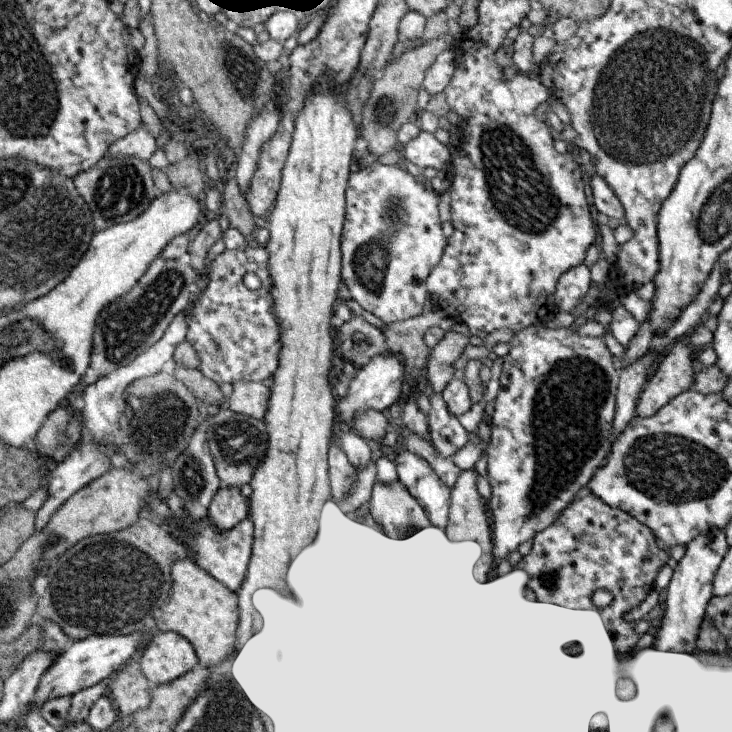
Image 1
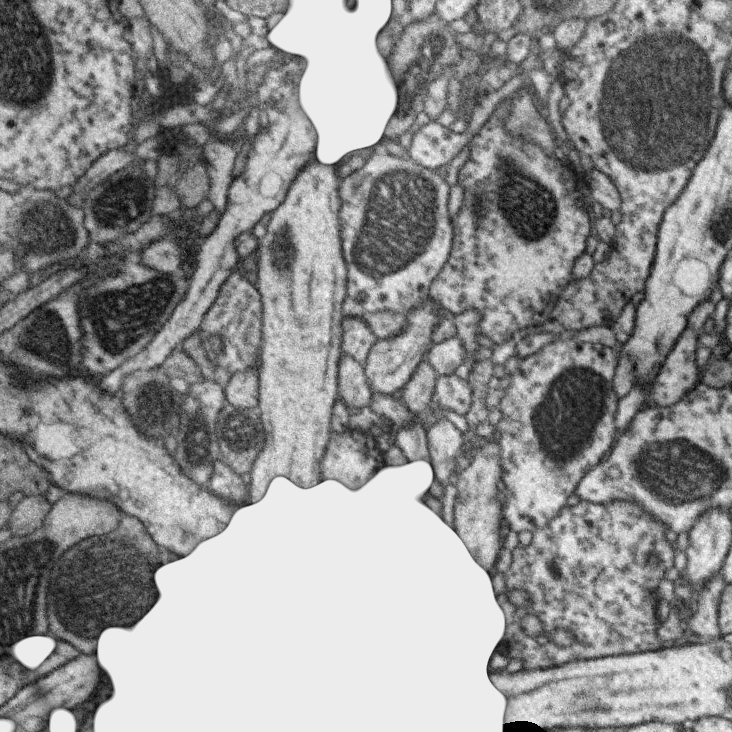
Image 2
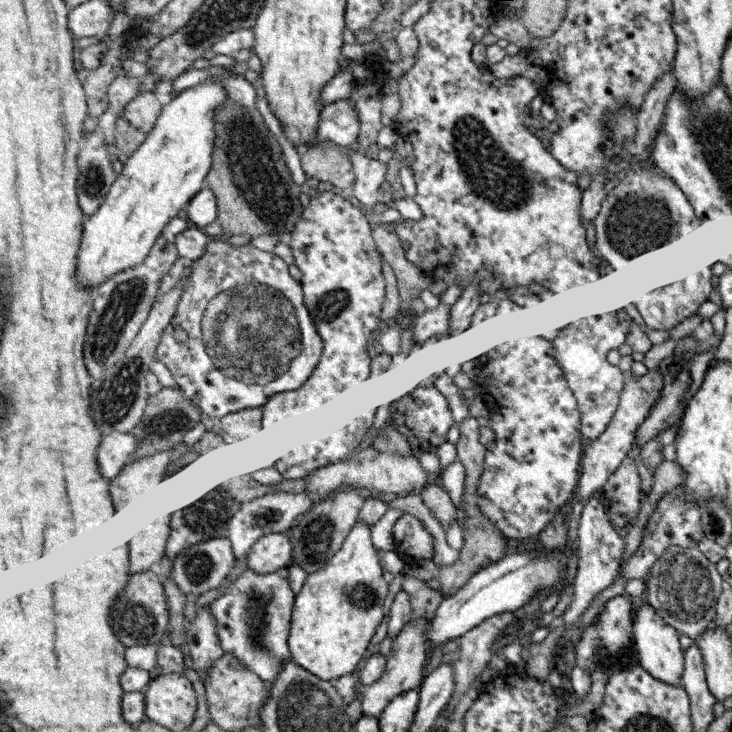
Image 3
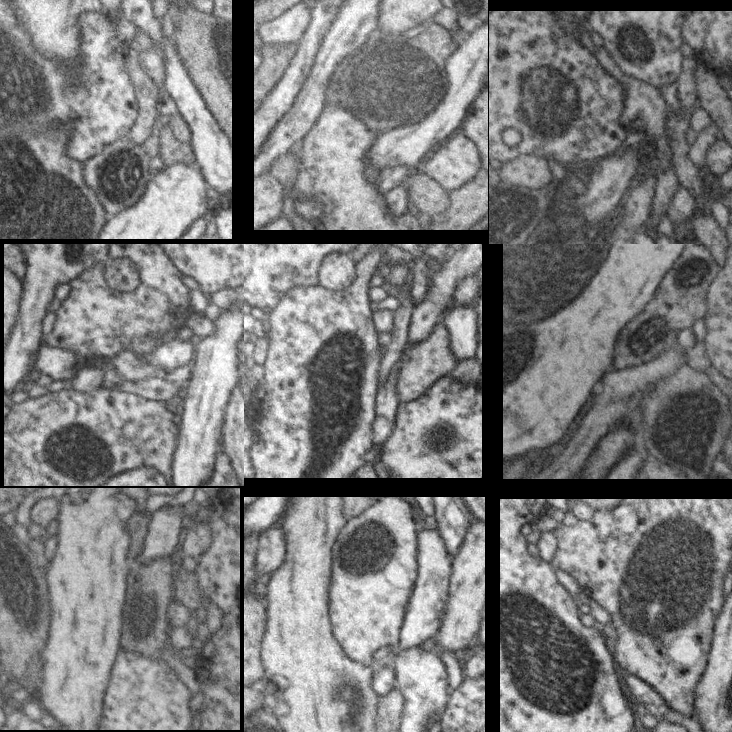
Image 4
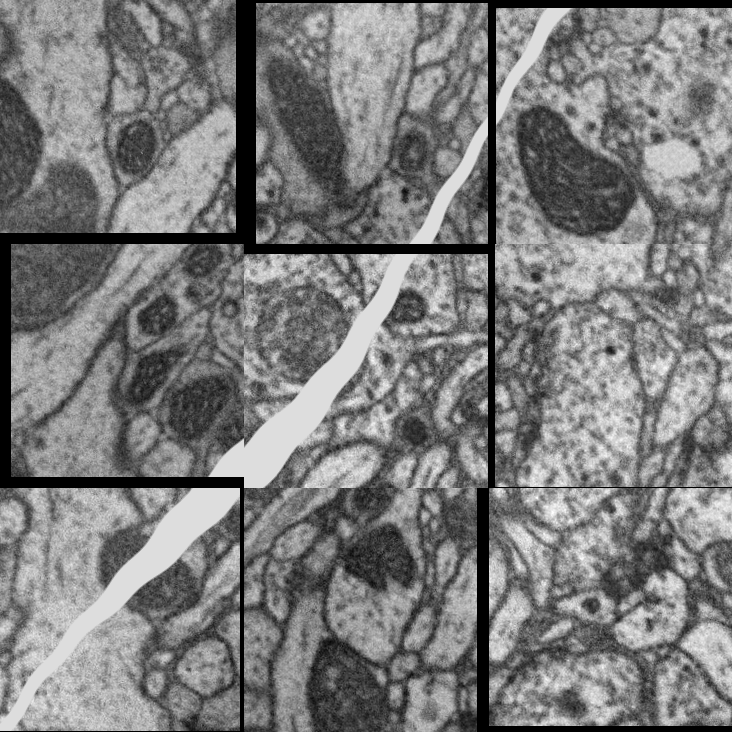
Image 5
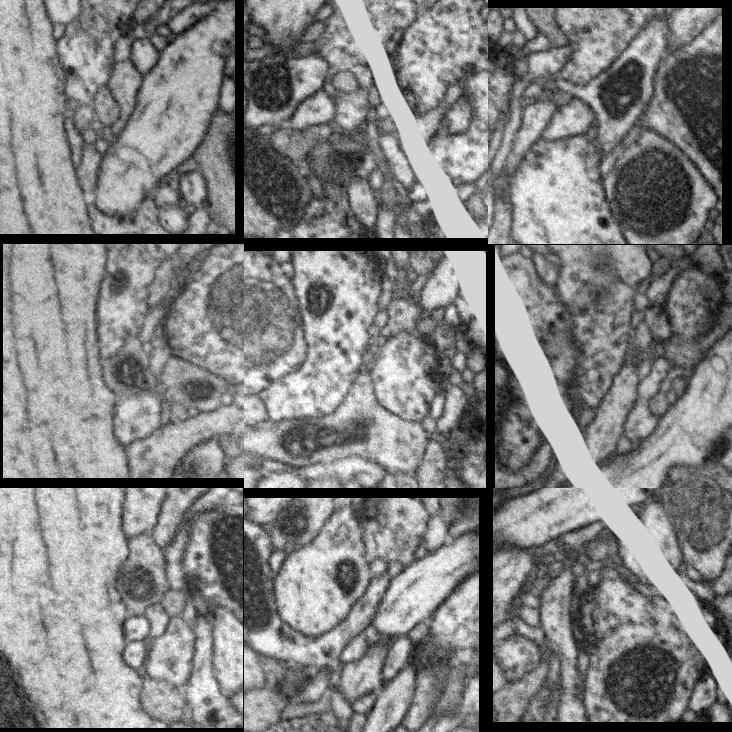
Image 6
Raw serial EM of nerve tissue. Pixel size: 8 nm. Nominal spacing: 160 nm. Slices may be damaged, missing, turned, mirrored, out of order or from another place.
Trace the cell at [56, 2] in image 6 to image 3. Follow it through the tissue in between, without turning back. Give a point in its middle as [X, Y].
[93, 19]

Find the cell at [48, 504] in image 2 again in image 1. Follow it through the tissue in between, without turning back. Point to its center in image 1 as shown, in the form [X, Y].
[18, 525]

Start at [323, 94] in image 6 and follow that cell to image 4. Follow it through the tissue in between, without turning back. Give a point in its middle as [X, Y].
[163, 535]

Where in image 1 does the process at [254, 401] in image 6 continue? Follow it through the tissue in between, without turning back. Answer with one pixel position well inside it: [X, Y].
[249, 398]

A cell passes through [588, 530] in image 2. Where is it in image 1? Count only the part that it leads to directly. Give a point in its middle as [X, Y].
[591, 547]

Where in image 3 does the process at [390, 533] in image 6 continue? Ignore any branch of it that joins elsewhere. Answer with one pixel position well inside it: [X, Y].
[414, 541]

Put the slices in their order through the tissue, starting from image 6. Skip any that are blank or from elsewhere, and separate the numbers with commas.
6, 3, 5, 4, 1, 2

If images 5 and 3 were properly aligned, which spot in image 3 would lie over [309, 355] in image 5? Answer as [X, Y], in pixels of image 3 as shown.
[264, 360]

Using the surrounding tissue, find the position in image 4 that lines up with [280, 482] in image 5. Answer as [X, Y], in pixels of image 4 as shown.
[501, 228]

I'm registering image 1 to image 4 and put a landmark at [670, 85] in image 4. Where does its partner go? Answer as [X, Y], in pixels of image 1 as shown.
[406, 325]

